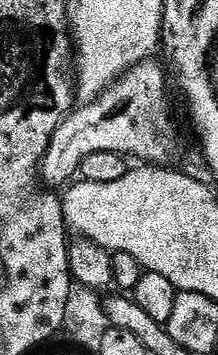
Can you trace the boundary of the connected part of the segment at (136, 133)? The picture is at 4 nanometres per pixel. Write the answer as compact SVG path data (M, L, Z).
M154 60L132 67L96 101L81 108L66 115L48 144L40 171L41 181L47 187L65 187L92 152L116 152L130 160L139 158L137 161L142 164L170 164L178 154L178 126L170 111L170 86L165 72Z

